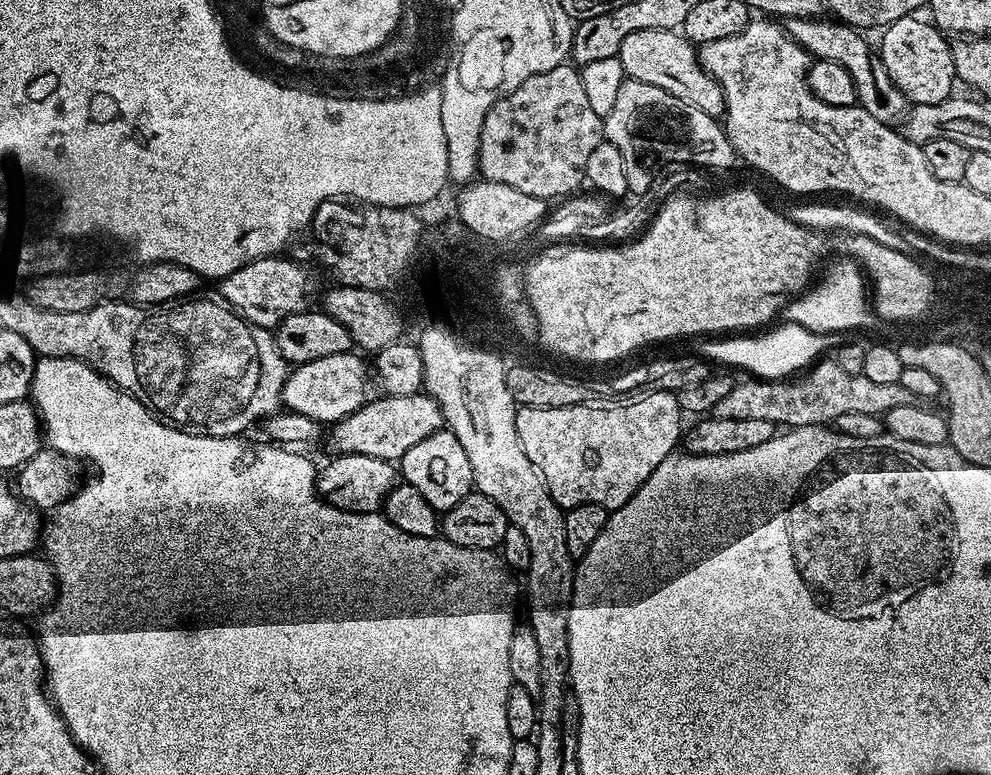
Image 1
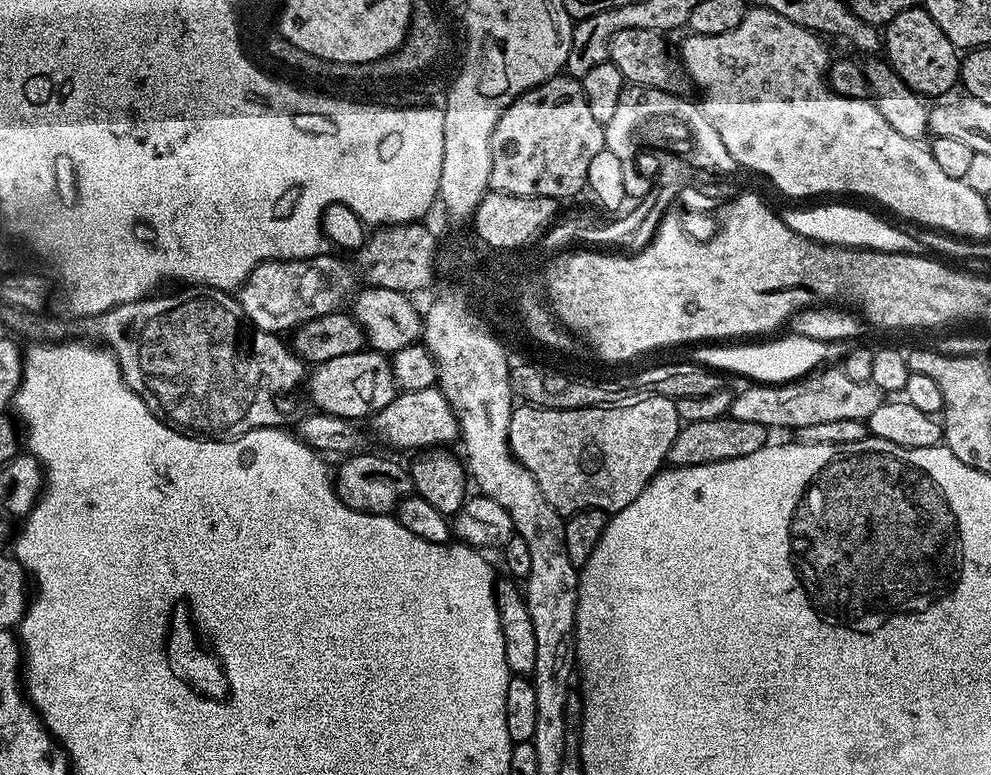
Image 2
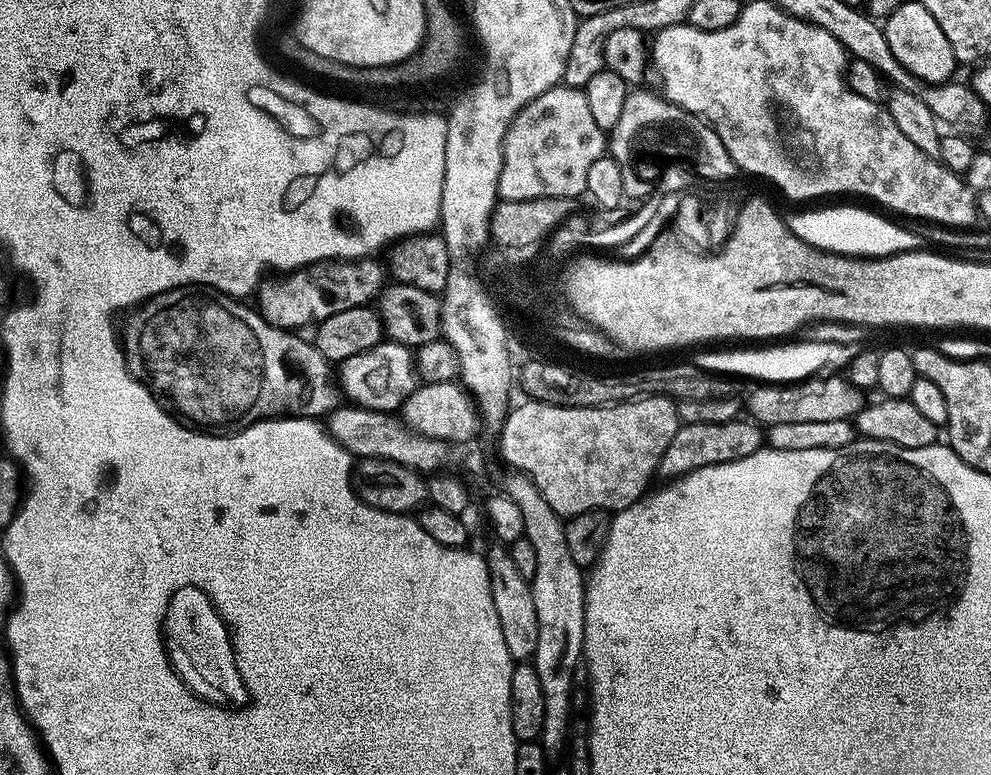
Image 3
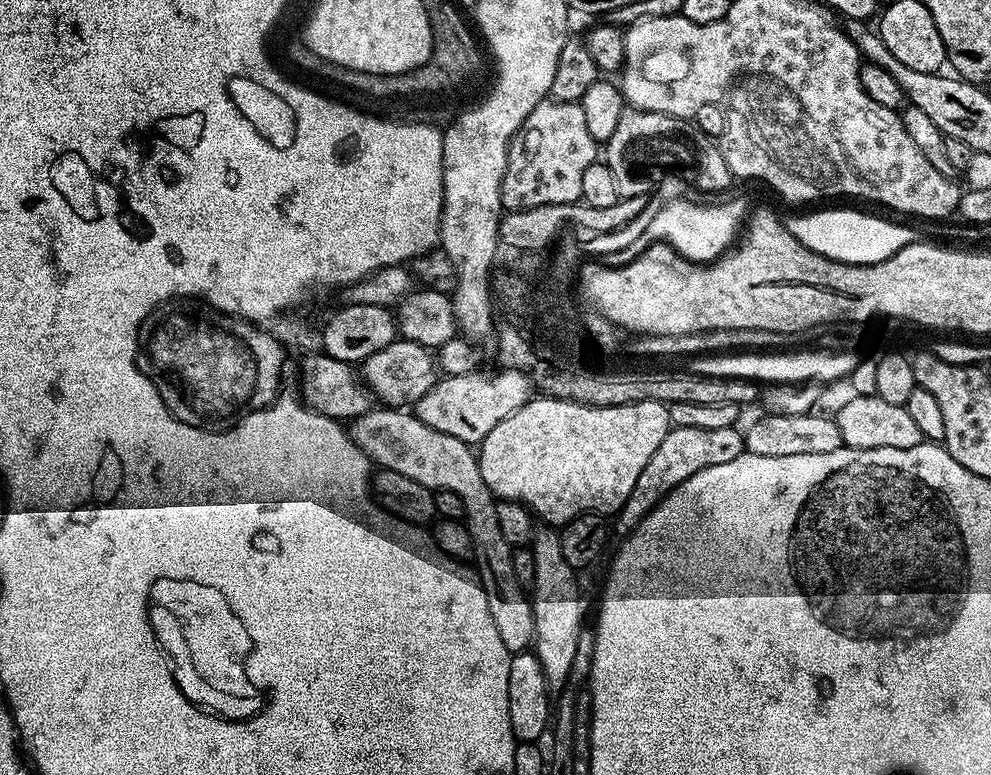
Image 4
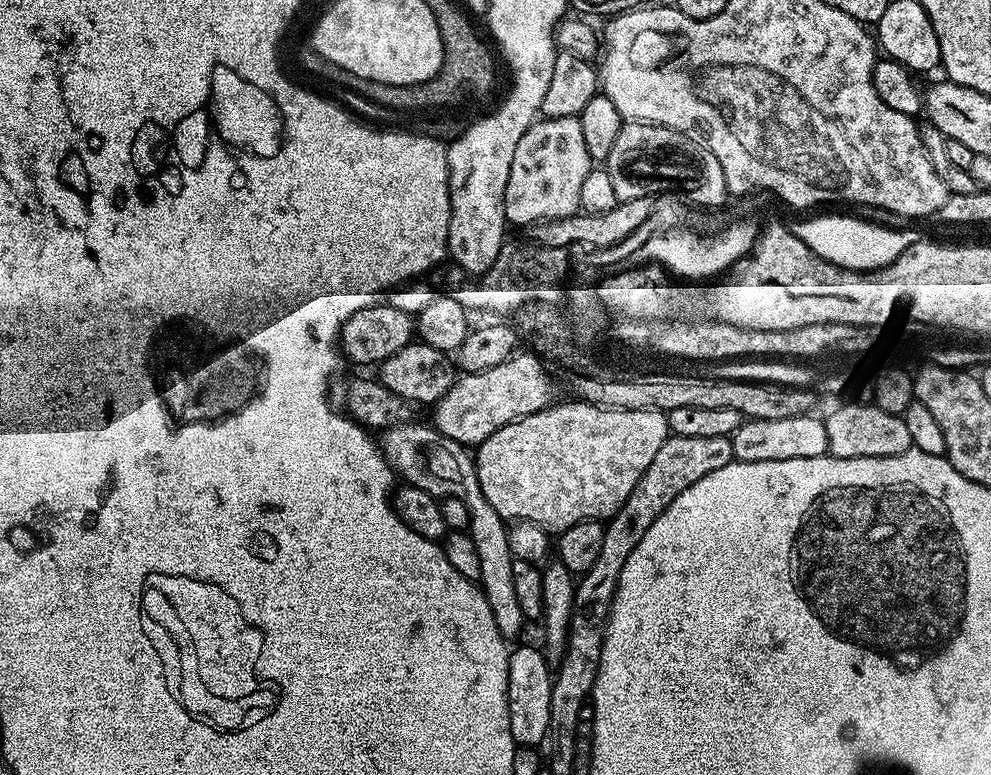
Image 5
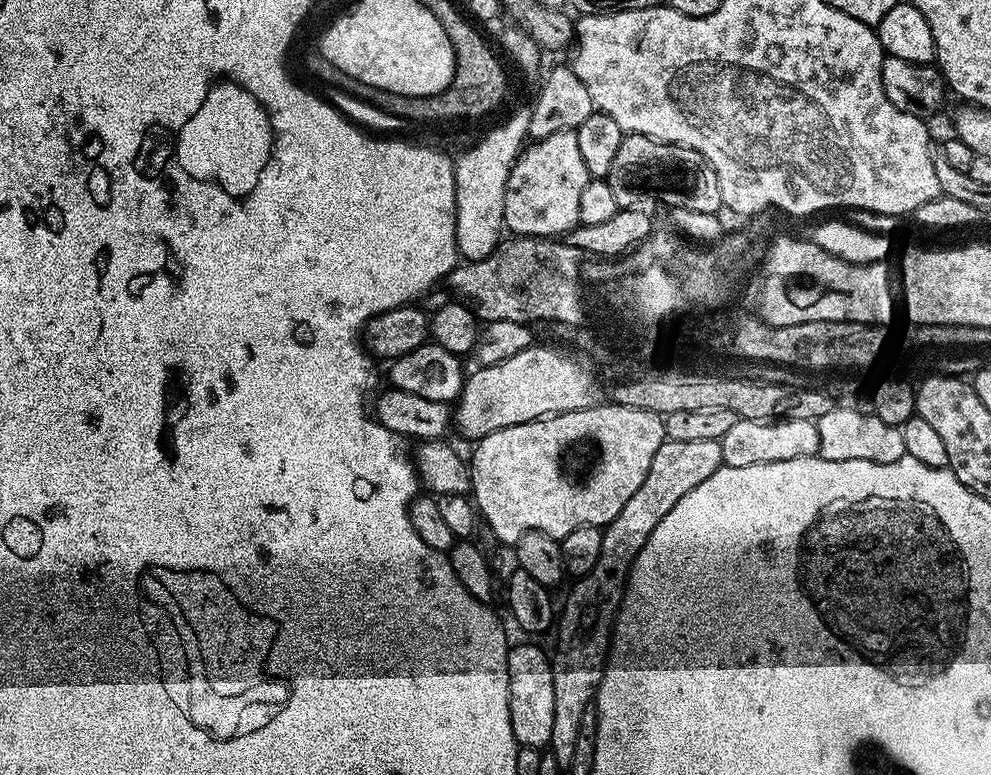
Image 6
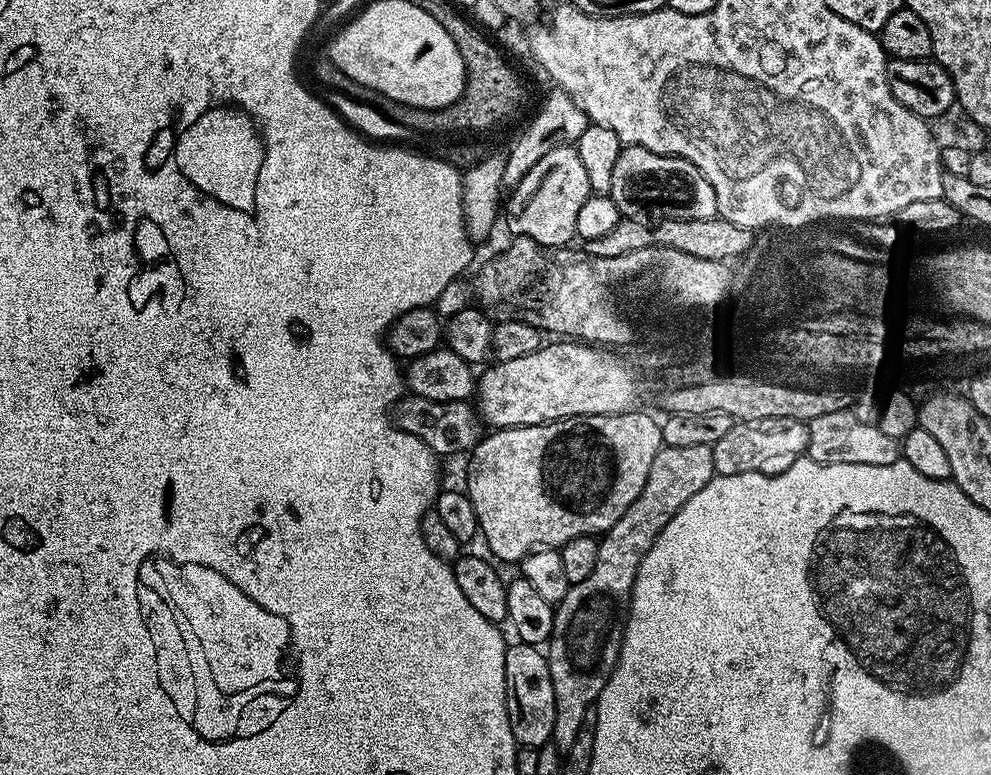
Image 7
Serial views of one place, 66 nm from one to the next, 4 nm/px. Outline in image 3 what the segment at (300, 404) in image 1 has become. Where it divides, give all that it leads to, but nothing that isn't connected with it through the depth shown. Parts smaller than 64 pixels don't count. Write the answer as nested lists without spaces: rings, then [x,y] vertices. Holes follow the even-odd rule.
[[[381,342],[362,354],[356,354],[354,358],[339,361],[338,364],[339,391],[343,399],[357,409],[368,409],[381,414],[399,413],[406,398],[410,398],[417,386],[416,357],[413,349],[404,344]]]

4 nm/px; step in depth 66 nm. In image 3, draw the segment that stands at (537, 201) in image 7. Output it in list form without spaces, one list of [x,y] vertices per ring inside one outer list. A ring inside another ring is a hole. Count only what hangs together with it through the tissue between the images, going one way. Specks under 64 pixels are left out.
[[[557,86],[538,94],[517,114],[504,135],[502,142],[502,174],[498,178],[496,191],[500,200],[533,200],[557,196],[563,200],[572,200],[587,193],[586,174],[590,174],[590,165],[606,152],[606,133],[601,130],[590,115],[590,105],[582,88]]]

